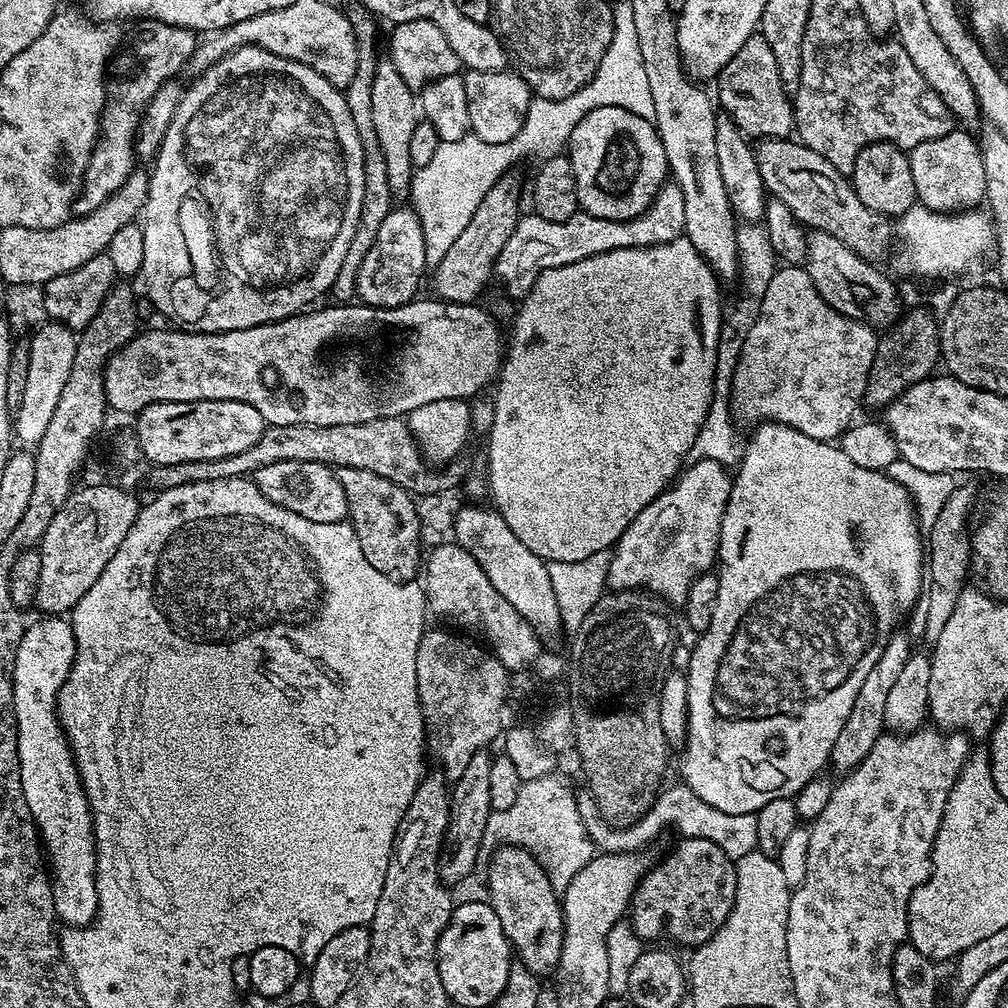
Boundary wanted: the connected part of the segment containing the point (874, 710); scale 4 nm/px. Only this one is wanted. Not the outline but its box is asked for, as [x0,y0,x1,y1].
[830,630,910,774]

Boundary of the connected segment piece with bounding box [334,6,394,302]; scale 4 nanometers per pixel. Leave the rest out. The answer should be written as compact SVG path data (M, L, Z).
M353 6L346 12L350 26L356 35L358 46L358 70L354 70L354 78L350 78L347 88L343 89L346 106L350 108L350 118L354 118L354 126L358 130L358 138L362 138L362 162L364 163L364 193L362 194L362 210L358 214L358 226L354 230L354 238L350 238L350 246L346 249L346 258L342 258L342 270L338 270L338 278L334 285L336 300L348 302L356 296L356 279L358 266L362 266L362 258L374 246L374 238L378 238L378 226L386 214L394 207L394 197L390 190L390 178L386 178L386 162L382 159L382 148L378 146L378 136L374 134L374 121L370 94L374 87L374 70L378 53L376 53L377 17L366 9Z

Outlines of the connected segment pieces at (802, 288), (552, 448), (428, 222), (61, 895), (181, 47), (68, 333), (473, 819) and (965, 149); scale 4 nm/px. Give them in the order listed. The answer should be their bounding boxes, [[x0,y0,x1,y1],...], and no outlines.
[[730,266,877,441],[486,238,722,562],[410,2,655,266],[12,614,98,928],[74,20,197,213],[13,322,76,448],[440,751,493,886],[908,130,986,212]]

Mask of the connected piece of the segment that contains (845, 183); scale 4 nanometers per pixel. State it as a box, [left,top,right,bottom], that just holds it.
[754,139,892,261]

